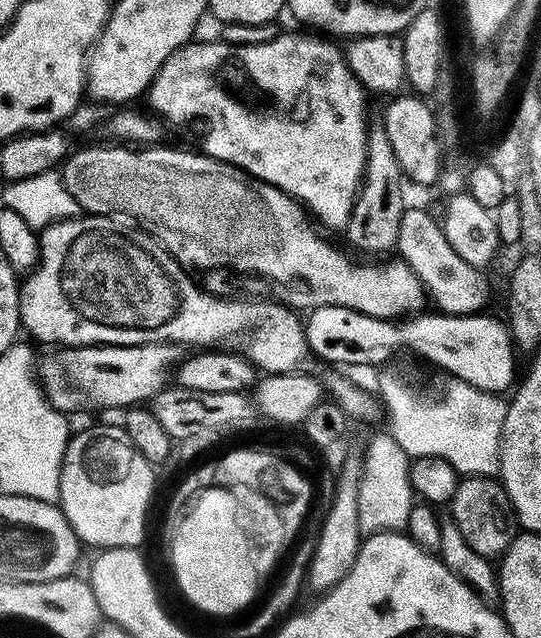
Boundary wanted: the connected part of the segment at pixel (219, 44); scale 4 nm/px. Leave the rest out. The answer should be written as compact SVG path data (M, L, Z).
M283 33L272 41L259 41L256 45L230 45L227 41L199 40L183 45L173 55L169 55L166 63L159 68L159 74L153 79L149 90L149 98L151 97L152 107L160 113L158 116L164 122L167 120L175 125L187 125L190 121L196 121L203 128L201 149L211 157L212 162L222 163L224 166L236 165L237 168L244 169L249 176L256 177L256 182L272 185L274 188L279 188L281 192L287 193L293 200L299 202L319 225L321 223L327 229L339 229L350 217L352 220L356 212L355 197L358 196L359 187L363 183L363 168L367 162L369 120L367 121L367 101L363 98L365 88L348 65L348 58L343 53L339 54L337 46L330 45L327 42L330 40L322 36L307 33Z

